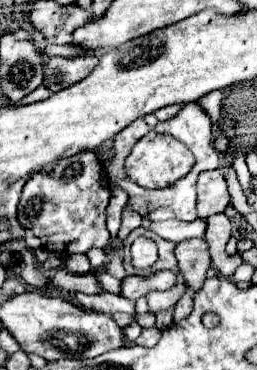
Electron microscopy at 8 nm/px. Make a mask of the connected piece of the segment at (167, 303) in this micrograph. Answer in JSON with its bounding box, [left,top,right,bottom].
[146,278,186,312]

